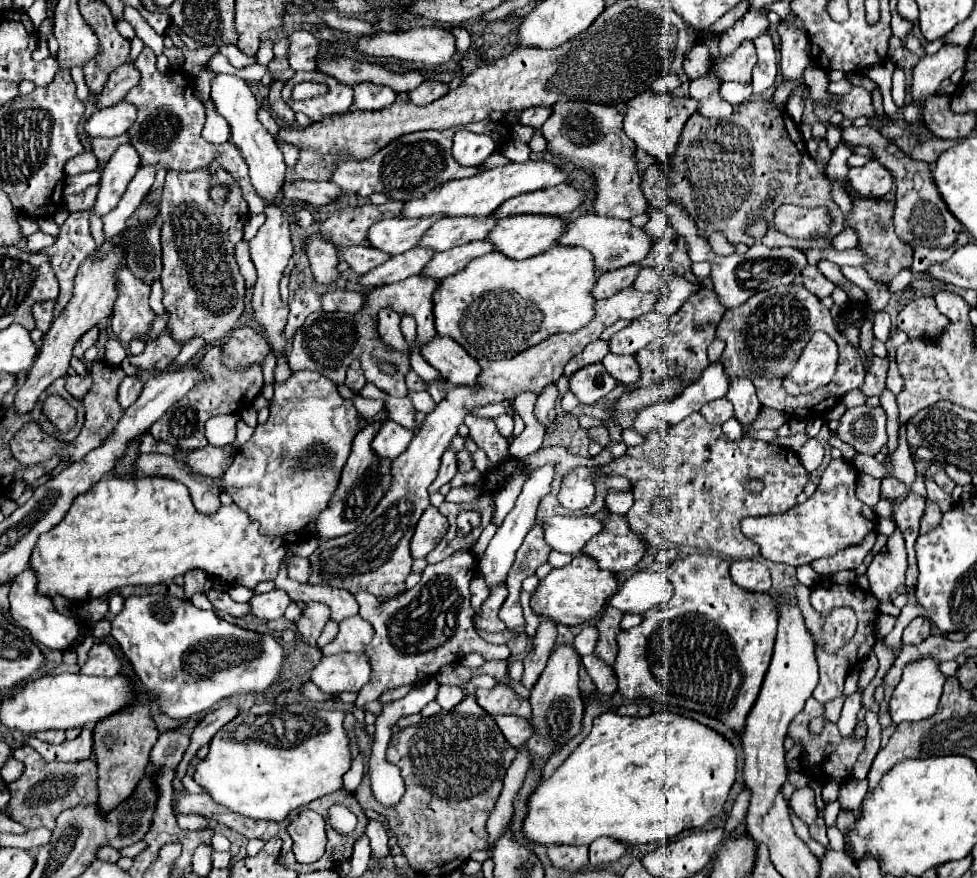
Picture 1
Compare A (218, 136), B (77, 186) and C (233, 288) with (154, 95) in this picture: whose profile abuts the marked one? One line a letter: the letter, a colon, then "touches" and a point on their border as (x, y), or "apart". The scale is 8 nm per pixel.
A: touches (203, 127)
B: apart
C: touches (213, 172)

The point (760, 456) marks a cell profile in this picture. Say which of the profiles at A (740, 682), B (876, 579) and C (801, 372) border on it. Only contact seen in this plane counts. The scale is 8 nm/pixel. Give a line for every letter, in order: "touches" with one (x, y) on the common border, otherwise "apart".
A: touches (711, 553)
B: apart
C: apart

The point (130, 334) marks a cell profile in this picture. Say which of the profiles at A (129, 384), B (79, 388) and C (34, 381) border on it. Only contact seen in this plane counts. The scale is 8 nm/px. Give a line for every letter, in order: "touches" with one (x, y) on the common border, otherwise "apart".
A: apart
B: apart
C: touches (115, 286)

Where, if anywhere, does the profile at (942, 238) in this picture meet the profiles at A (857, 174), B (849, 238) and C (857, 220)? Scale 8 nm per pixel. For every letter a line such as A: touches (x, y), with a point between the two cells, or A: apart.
A: touches (886, 169)
B: apart
C: touches (895, 231)

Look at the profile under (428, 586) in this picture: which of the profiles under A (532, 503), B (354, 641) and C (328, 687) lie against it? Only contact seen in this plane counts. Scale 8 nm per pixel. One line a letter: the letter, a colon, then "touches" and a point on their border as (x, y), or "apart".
A: touches (477, 566)
B: touches (372, 629)
C: touches (370, 671)

